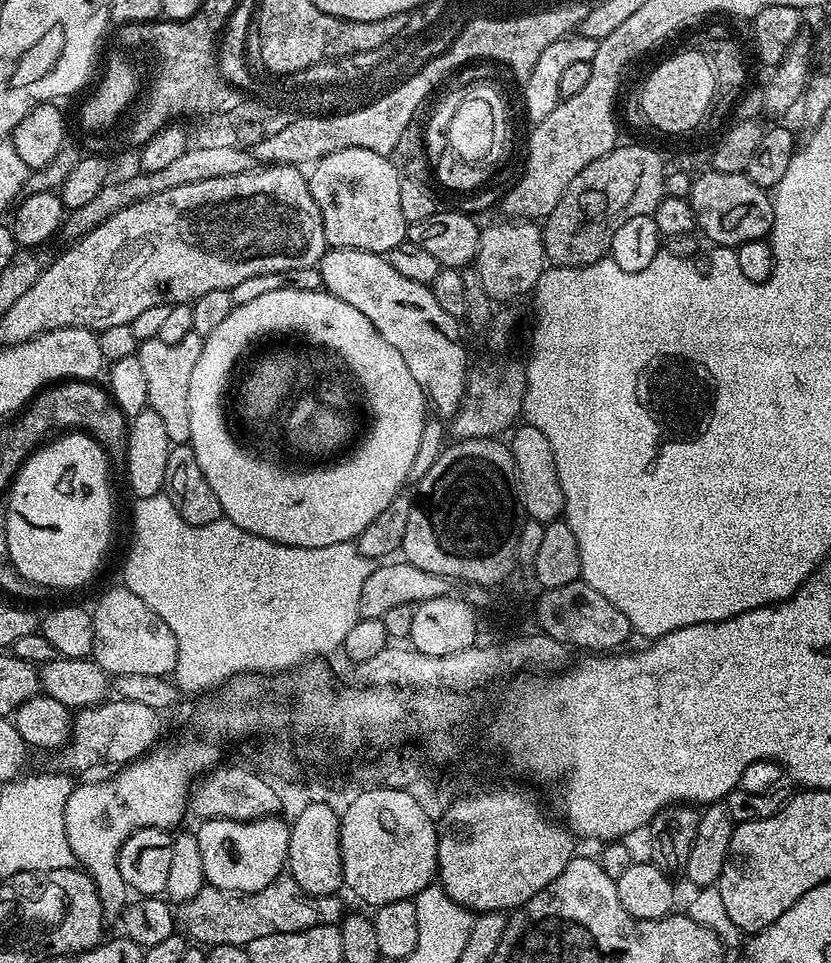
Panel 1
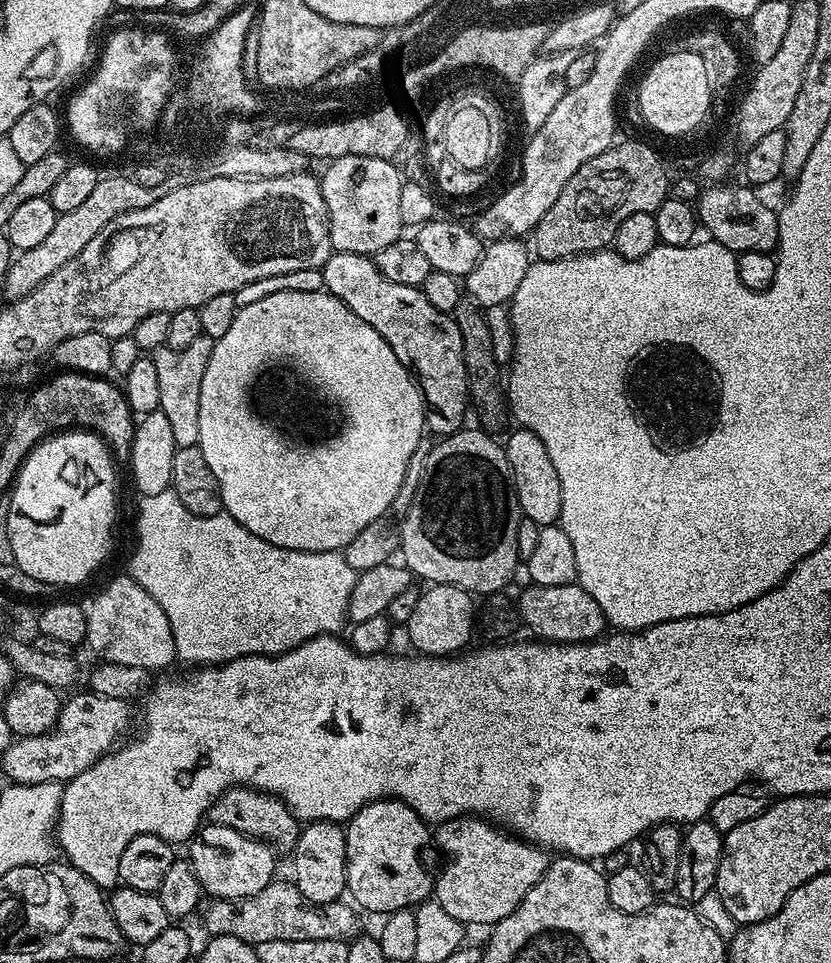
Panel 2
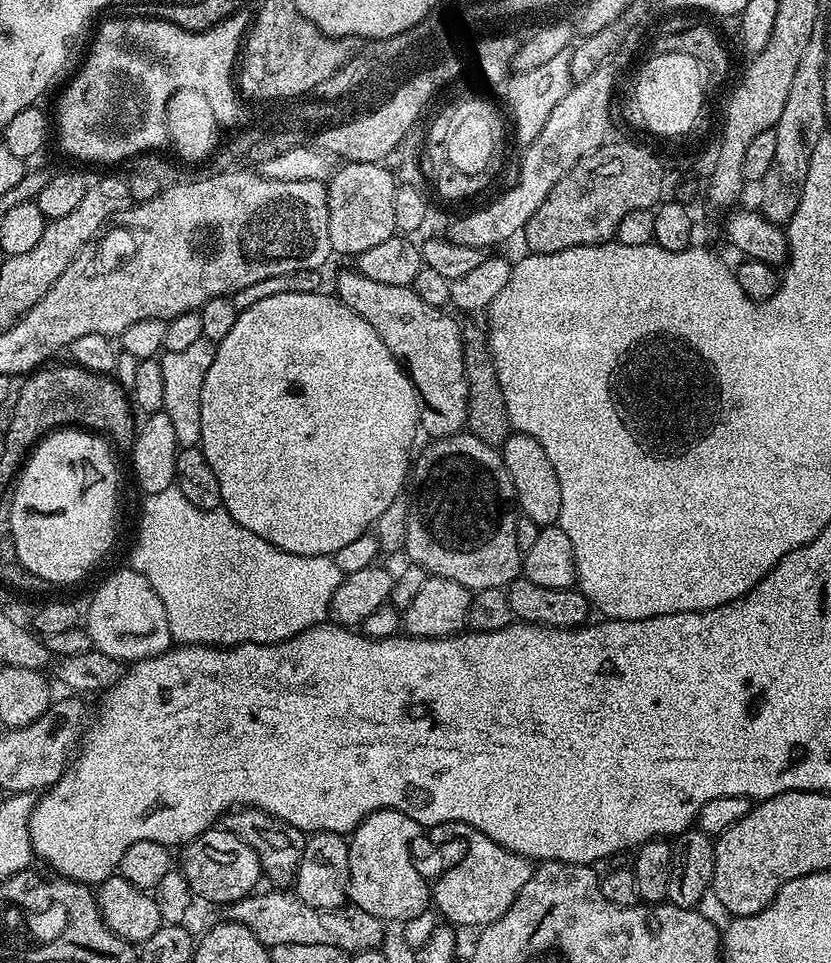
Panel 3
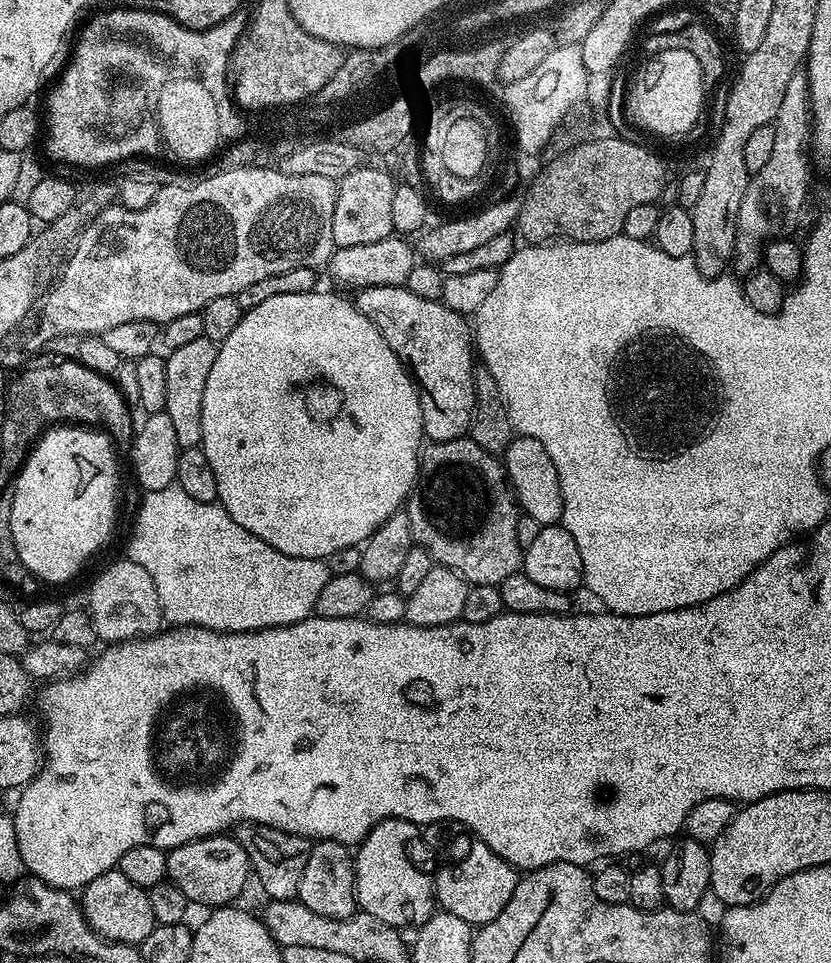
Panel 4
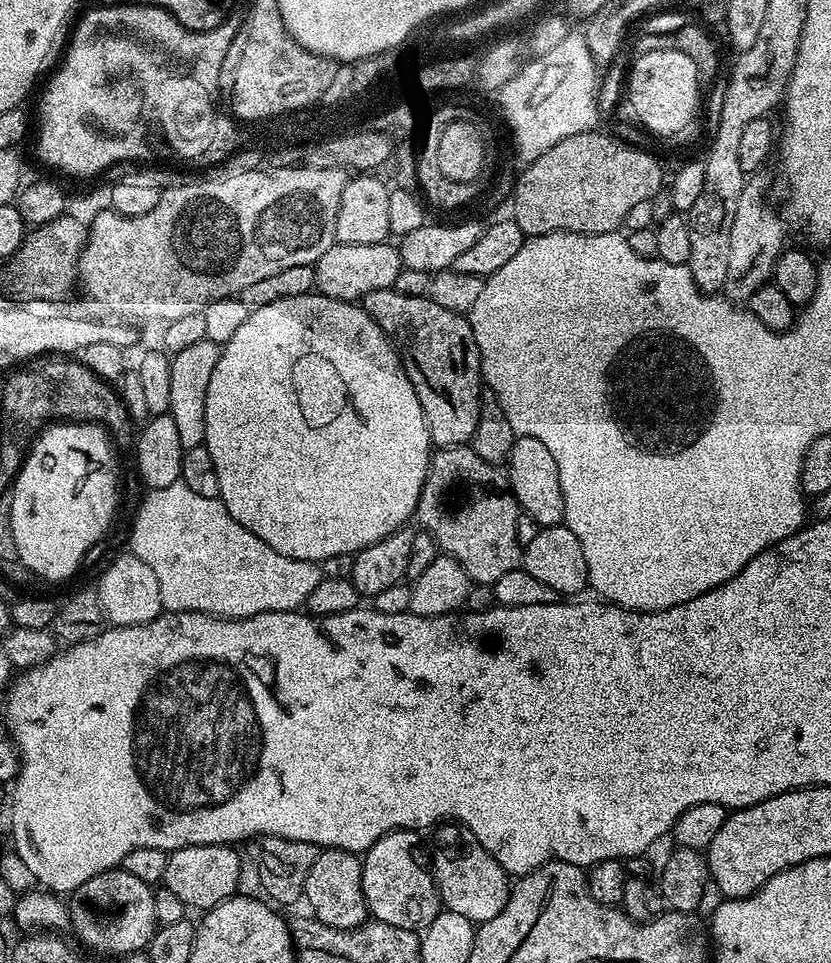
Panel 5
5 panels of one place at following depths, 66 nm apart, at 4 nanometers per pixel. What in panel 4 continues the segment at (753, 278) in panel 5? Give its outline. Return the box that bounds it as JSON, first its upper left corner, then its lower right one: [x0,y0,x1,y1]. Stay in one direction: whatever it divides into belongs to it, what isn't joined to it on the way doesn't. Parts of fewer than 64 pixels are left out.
[734,70,812,274]

